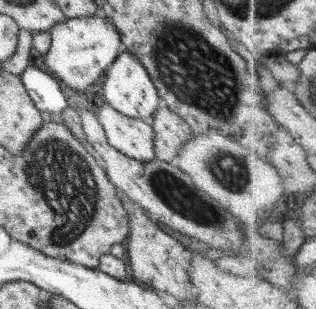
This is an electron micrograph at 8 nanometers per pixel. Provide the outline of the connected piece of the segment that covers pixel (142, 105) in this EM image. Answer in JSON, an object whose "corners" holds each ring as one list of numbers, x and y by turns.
{"corners":[[123,50,106,70,103,81,104,101,127,117,139,117,149,122,163,101,146,67,133,54]]}

